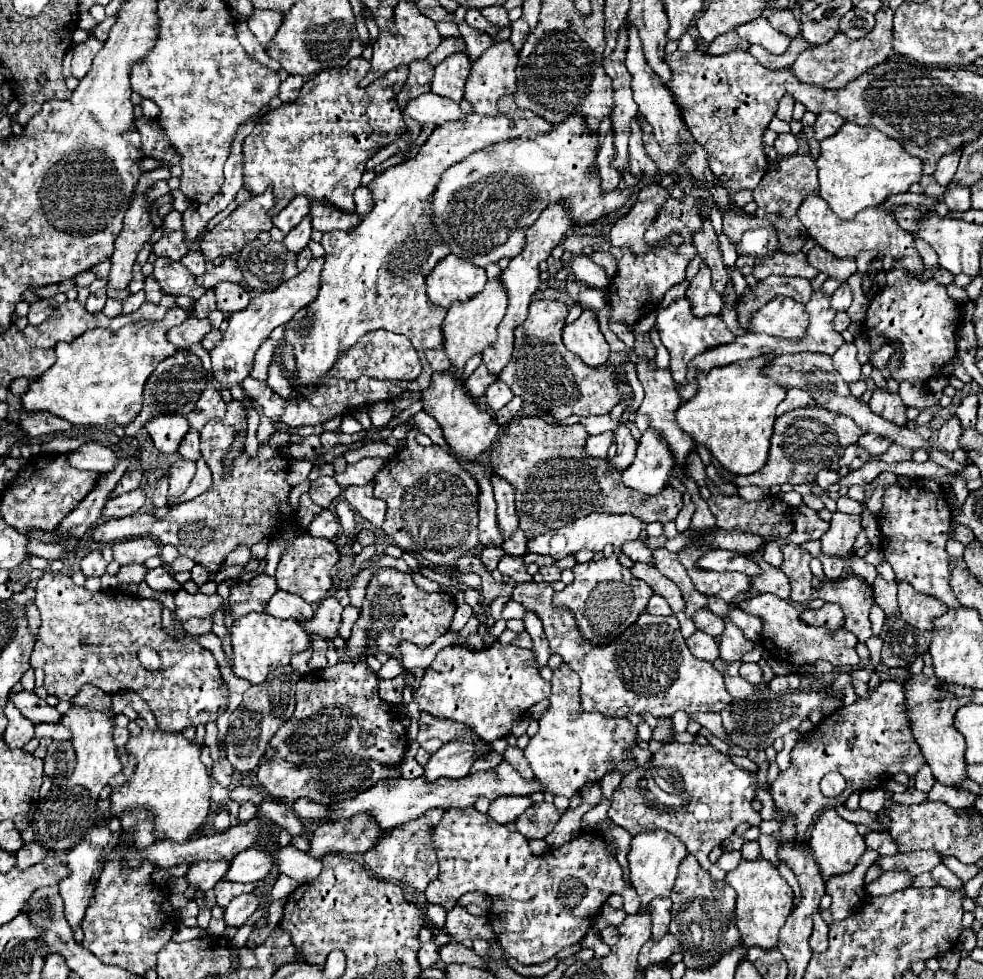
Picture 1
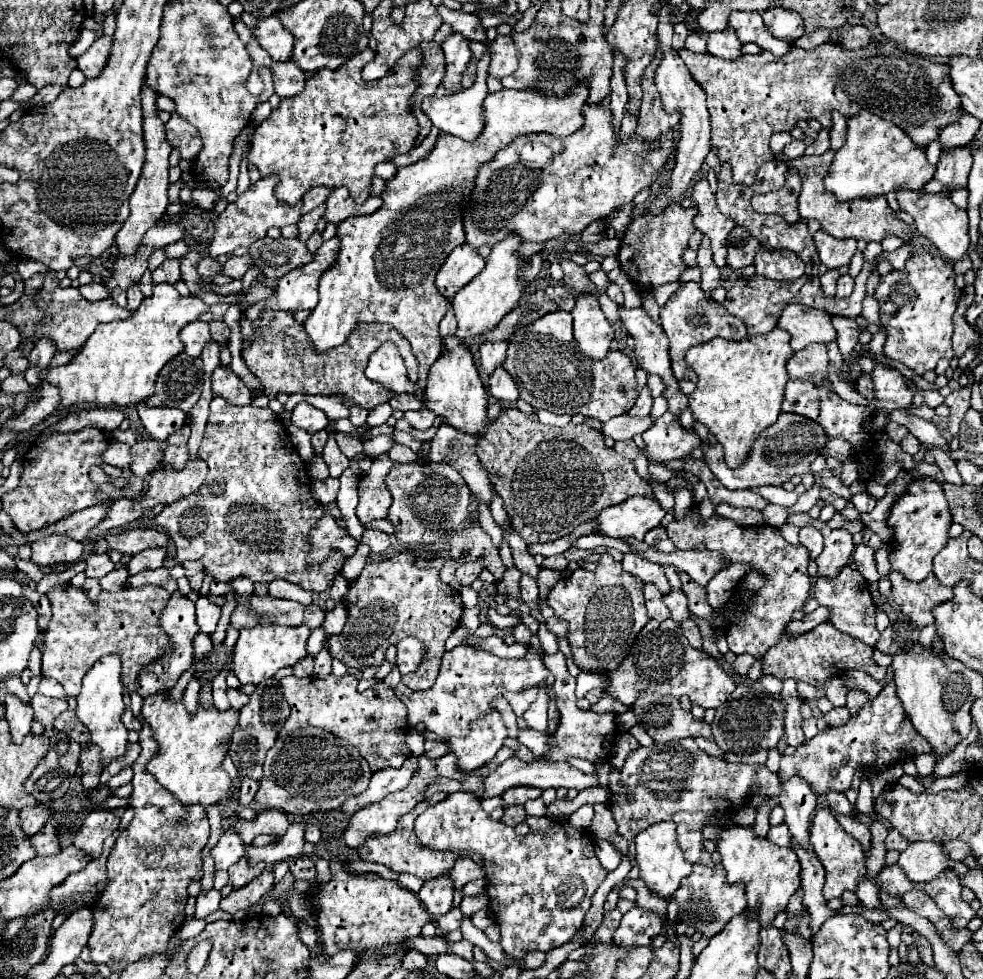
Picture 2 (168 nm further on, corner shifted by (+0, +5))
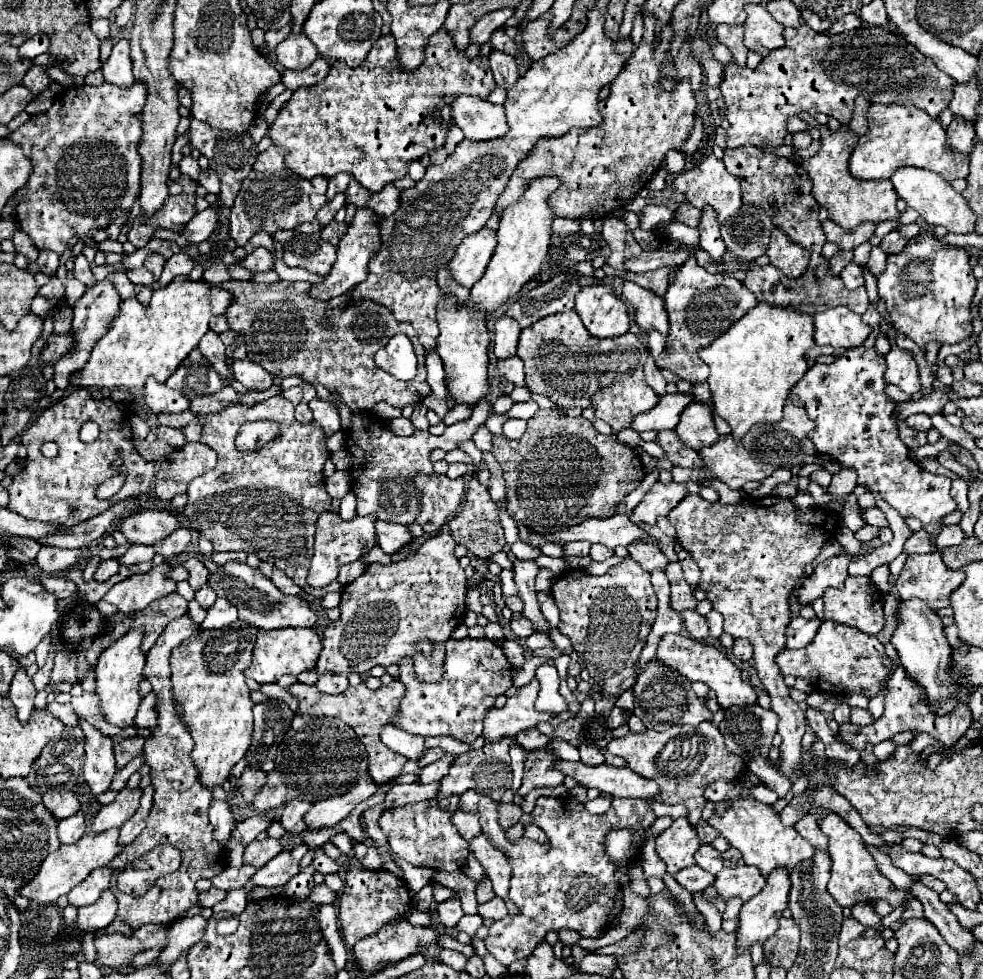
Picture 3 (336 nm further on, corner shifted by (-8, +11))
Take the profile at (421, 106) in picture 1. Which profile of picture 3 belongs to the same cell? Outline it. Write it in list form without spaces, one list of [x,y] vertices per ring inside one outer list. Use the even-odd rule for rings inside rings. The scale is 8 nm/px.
[[[458,96],[452,104],[454,120],[468,140],[494,140],[508,132],[504,106],[476,96]]]

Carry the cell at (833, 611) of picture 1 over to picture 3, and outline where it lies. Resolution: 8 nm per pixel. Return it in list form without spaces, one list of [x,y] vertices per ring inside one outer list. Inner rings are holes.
[[[802,616],[792,618],[792,622],[786,628],[786,648],[790,648],[790,650],[806,648],[814,640],[820,624],[822,622],[818,618],[816,620],[806,620]]]

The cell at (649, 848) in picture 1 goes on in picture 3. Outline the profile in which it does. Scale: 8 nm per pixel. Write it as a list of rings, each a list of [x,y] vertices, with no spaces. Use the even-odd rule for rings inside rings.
[[[686,818],[672,822],[656,840],[656,852],[668,868],[668,874],[676,874],[682,868],[694,864],[694,854],[700,848],[698,834]]]

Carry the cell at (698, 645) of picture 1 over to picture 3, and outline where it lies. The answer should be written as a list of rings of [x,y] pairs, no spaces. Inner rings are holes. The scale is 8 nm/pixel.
[[[694,610],[682,612],[682,622],[684,622],[684,626],[686,626],[690,638],[694,638],[694,640],[704,640],[704,638],[708,636],[706,618],[700,616],[698,612],[694,612]]]

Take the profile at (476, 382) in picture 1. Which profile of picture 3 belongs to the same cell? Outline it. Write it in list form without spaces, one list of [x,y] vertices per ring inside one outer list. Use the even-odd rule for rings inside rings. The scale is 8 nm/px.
[[[502,316],[494,324],[494,354],[496,358],[516,356],[516,346],[522,328],[510,316]]]

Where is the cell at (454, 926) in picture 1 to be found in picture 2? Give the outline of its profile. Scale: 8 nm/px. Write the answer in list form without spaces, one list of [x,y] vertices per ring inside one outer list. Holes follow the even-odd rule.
[[[452,908],[448,914],[444,916],[438,916],[438,928],[446,934],[446,932],[452,932],[452,930],[458,930],[460,924],[464,920],[464,914],[460,912],[460,908]]]

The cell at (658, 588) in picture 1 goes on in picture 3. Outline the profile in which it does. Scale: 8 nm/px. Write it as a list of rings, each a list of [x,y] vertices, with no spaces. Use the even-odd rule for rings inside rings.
[[[638,540],[636,544],[630,544],[628,546],[628,552],[630,556],[646,570],[646,572],[652,572],[656,568],[664,570],[668,560],[666,556],[660,552],[660,548],[656,544],[646,544],[644,540]]]

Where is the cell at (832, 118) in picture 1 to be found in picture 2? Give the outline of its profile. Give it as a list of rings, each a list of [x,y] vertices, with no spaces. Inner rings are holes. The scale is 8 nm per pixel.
[[[832,112],[832,128],[830,128],[830,148],[838,150],[842,148],[846,140],[846,118],[840,112]]]

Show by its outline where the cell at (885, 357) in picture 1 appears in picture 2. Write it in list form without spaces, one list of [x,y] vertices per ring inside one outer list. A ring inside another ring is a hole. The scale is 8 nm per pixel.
[[[912,254],[904,270],[892,270],[876,288],[880,322],[886,328],[884,354],[922,376],[936,368],[940,358],[952,358],[952,314],[960,300],[952,266],[930,254]]]

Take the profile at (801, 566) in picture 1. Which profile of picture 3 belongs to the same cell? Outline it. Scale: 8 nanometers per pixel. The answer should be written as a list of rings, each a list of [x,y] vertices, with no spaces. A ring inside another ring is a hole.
[[[690,494],[668,514],[668,520],[676,528],[682,548],[690,552],[692,560],[700,566],[702,576],[698,588],[706,592],[714,610],[724,616],[724,632],[750,640],[754,648],[758,678],[772,698],[772,710],[780,716],[780,770],[794,782],[802,776],[798,762],[802,758],[800,740],[806,732],[806,716],[804,708],[790,698],[790,688],[784,684],[784,676],[776,666],[776,656],[786,642],[786,626],[790,622],[788,602],[794,586],[804,580],[802,568],[814,562],[830,538],[826,533],[837,531],[838,516],[818,506],[796,508],[792,500],[778,496],[768,498],[746,498],[740,504],[724,506],[720,502],[710,504],[702,496]]]

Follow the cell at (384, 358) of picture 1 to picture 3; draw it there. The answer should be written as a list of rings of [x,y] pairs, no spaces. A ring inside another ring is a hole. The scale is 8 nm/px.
[[[228,280],[228,282],[234,282],[234,304],[228,308],[228,312],[226,312],[226,320],[228,320],[228,326],[230,326],[230,330],[234,330],[234,332],[238,332],[242,338],[244,338],[244,342],[246,342],[246,348],[248,348],[248,358],[250,360],[254,360],[256,364],[260,364],[262,368],[266,368],[270,374],[274,374],[274,376],[280,376],[280,378],[286,378],[286,376],[302,376],[306,382],[320,382],[320,384],[324,384],[328,390],[336,390],[340,396],[342,396],[342,400],[352,408],[352,410],[372,410],[372,406],[376,406],[380,400],[384,400],[384,402],[388,402],[388,404],[392,404],[392,406],[396,406],[396,408],[404,408],[404,406],[408,406],[408,404],[420,404],[426,396],[430,396],[430,386],[428,386],[428,382],[426,382],[426,368],[424,368],[424,346],[418,342],[418,336],[416,336],[416,332],[414,332],[414,328],[408,324],[408,322],[396,322],[394,320],[394,316],[392,316],[392,312],[386,308],[386,306],[382,306],[382,304],[378,304],[378,302],[372,302],[372,300],[356,300],[356,302],[350,302],[348,306],[338,306],[338,308],[332,308],[328,302],[322,302],[322,300],[316,300],[314,296],[310,296],[310,284],[308,282],[276,282],[276,284],[256,284],[256,282],[236,282],[236,280]],[[390,332],[402,332],[402,334],[408,334],[408,338],[414,342],[414,348],[416,348],[416,356],[418,356],[418,374],[412,378],[412,380],[408,380],[408,382],[404,382],[404,380],[398,380],[398,378],[394,378],[394,376],[390,376],[388,372],[384,372],[384,370],[380,370],[376,364],[374,364],[374,354],[386,344],[386,336],[390,334]]]

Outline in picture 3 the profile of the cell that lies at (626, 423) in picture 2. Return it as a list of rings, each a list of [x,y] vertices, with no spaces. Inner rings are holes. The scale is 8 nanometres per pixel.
[[[676,392],[676,394],[664,394],[658,402],[656,408],[652,408],[650,412],[644,412],[640,416],[634,418],[632,428],[636,432],[644,432],[644,430],[662,430],[662,428],[674,428],[680,420],[682,408],[686,408],[688,404],[694,402],[692,394],[684,394],[684,392]]]

